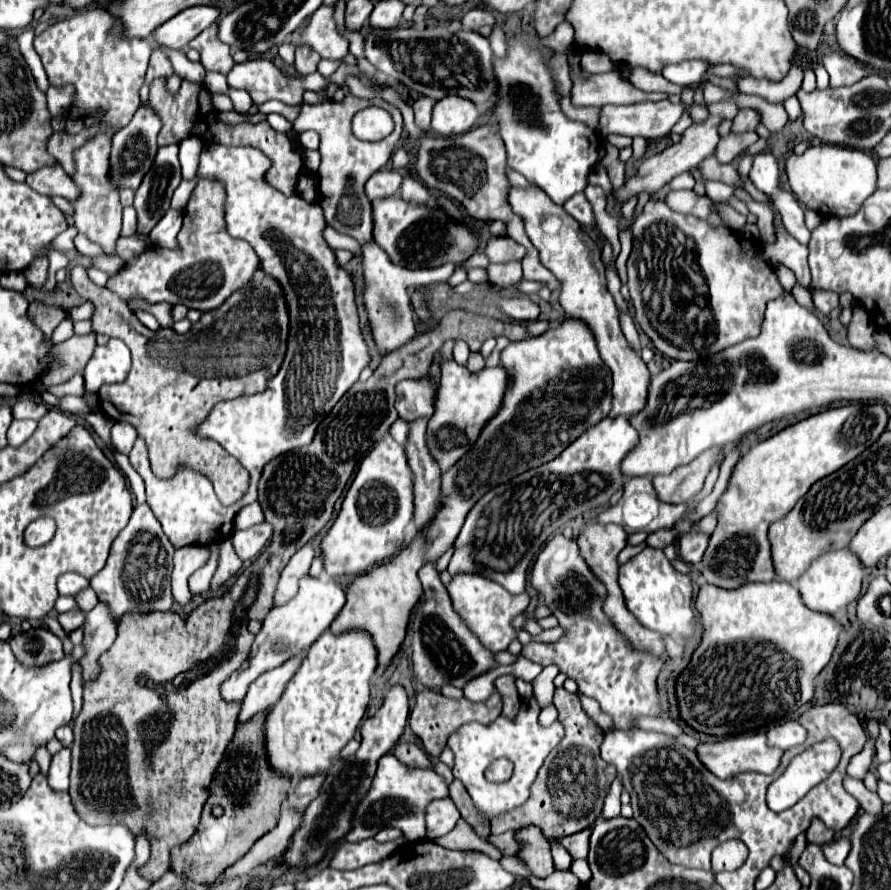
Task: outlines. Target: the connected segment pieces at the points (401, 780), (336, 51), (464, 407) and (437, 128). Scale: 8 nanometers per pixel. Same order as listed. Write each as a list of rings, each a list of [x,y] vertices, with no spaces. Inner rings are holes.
[[[384,755],[378,763],[376,777],[368,795],[360,801],[352,831],[346,835],[346,841],[362,841],[366,837],[374,837],[384,827],[398,827],[406,833],[408,841],[424,841],[426,839],[426,823],[424,823],[424,809],[430,801],[442,799],[448,795],[446,781],[432,769],[432,767],[410,767],[396,759],[396,755]]]
[[[322,5],[318,11],[314,11],[308,25],[292,33],[290,39],[294,45],[310,45],[314,51],[320,53],[320,57],[326,59],[341,60],[348,55],[348,39],[338,33],[334,7],[328,5]]]
[[[456,361],[442,363],[438,399],[434,401],[434,419],[428,421],[428,431],[426,431],[426,445],[430,447],[430,455],[438,459],[442,473],[448,471],[474,445],[484,423],[498,413],[502,395],[506,391],[506,383],[508,383],[508,373],[502,367],[470,373],[466,367],[458,365]]]
[[[448,95],[434,105],[432,131],[442,137],[456,137],[474,127],[480,113],[474,103],[458,95]]]

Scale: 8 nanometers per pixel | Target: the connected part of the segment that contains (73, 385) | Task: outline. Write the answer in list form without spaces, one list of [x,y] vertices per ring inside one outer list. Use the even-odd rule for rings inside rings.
[[[74,375],[72,379],[50,387],[50,393],[56,397],[66,397],[66,395],[84,395],[84,377],[82,375]]]

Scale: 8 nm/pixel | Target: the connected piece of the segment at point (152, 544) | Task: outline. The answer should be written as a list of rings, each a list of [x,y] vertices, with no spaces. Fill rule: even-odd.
[[[146,503],[136,505],[128,525],[112,543],[106,567],[90,581],[90,587],[96,591],[98,601],[108,605],[110,617],[116,623],[120,623],[126,613],[146,615],[150,611],[168,611],[172,607],[172,591],[170,591],[172,555],[174,547],[162,533],[160,523],[150,511],[150,507]],[[128,547],[130,547],[130,559],[128,559]],[[140,553],[146,553],[146,557],[142,557]]]

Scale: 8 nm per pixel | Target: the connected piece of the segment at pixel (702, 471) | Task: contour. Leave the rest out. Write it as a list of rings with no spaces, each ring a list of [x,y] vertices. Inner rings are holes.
[[[712,447],[692,463],[676,467],[670,475],[654,477],[652,483],[658,493],[658,499],[662,499],[664,503],[686,503],[702,489],[710,469],[722,461],[724,461],[724,447]]]

